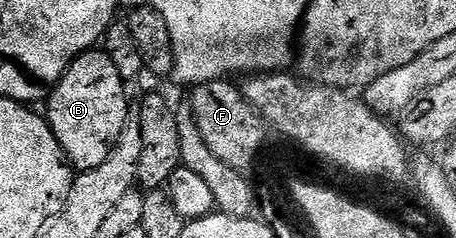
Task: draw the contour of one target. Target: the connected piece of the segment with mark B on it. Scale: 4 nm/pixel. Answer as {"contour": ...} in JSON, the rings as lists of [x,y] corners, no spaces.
{"contour":[[[92,49],[77,56],[67,67],[58,83],[46,96],[45,118],[53,137],[61,145],[68,164],[76,172],[97,169],[115,148],[121,129],[129,121],[125,80],[117,73],[113,61],[102,49]]]}

